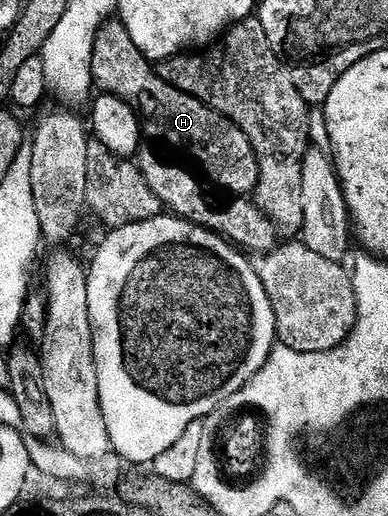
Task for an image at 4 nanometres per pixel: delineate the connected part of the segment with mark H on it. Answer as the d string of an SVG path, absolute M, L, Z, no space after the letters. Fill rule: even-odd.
M119 19L107 20L97 31L90 81L97 85L101 94L119 97L132 108L140 121L140 132L147 140L149 137L152 141L161 141L169 145L164 146L169 150L181 149L185 158L193 157L200 164L199 172L205 178L208 176L218 188L232 193L228 195L255 194L260 172L254 151L244 134L208 105L170 87L155 75L148 58L134 47L134 41Z

